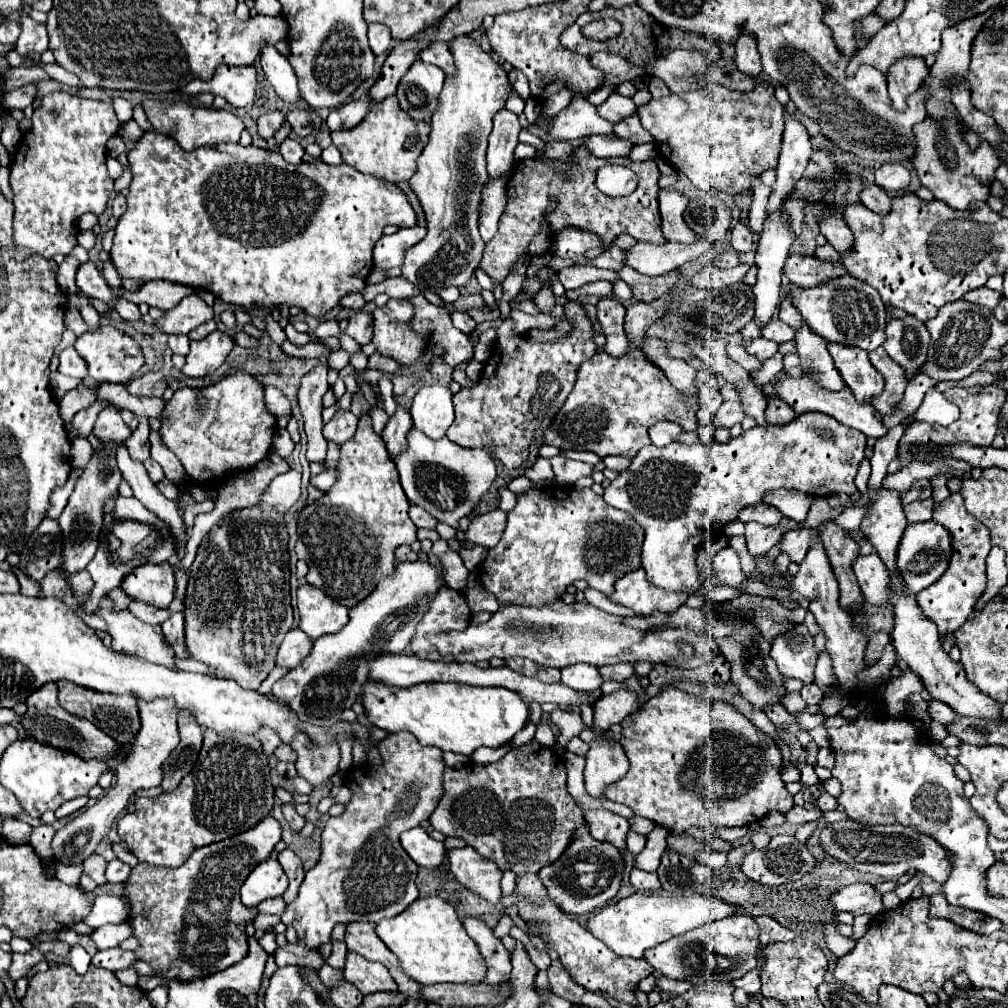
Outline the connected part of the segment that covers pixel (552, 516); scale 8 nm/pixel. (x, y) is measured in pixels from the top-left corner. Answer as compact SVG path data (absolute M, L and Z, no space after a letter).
M532 489L524 495L518 495L516 507L508 513L508 525L500 543L488 551L488 557L482 563L480 581L486 591L496 595L500 605L544 607L546 603L556 603L576 579L586 579L592 589L598 589L604 595L612 595L610 591L614 591L614 581L640 567L642 539L644 531L642 527L638 527L638 523L634 523L632 515L626 515L626 511L618 511L606 505L604 499L592 489Z

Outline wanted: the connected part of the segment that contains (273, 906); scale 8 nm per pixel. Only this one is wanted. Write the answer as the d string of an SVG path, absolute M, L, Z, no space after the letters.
M274 897L264 901L262 905L258 905L260 913L270 913L270 915L282 915L282 911L286 909L286 901L282 897Z

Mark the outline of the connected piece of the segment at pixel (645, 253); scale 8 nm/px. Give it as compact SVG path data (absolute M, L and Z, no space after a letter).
M696 237L696 243L664 243L664 245L650 245L650 243L636 243L630 251L626 251L626 265L634 267L644 275L664 275L688 261L700 259L714 243L710 239Z

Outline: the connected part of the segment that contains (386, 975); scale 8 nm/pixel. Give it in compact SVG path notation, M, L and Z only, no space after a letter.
M348 953L344 977L362 995L370 995L378 991L398 991L398 985L394 983L390 971L382 963L372 963L362 955Z

